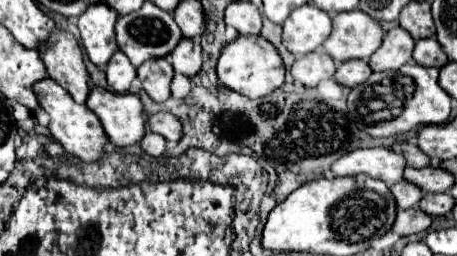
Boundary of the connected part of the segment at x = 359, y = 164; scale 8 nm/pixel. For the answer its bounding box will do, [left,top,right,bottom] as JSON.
[331,146,405,186]

